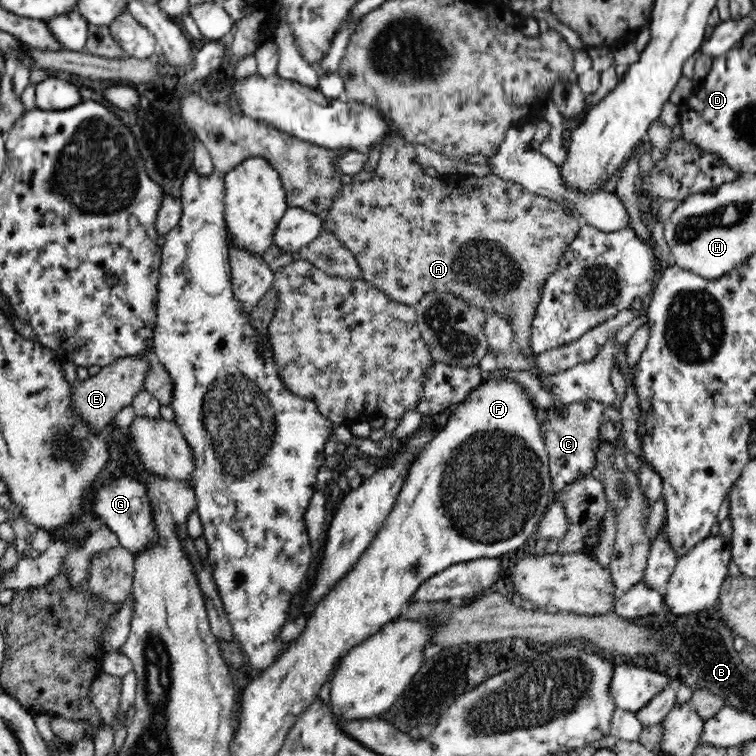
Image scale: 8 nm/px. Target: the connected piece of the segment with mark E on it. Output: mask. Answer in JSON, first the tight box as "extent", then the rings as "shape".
{"extent":[71,351,152,433],"shape":[[[151,351],[150,354],[144,354],[144,356],[122,356],[108,367],[102,367],[93,377],[89,376],[73,384],[71,402],[74,413],[82,421],[86,421],[94,433],[102,431],[104,427],[110,425],[118,412],[132,405],[134,397],[143,389],[152,355]]]}

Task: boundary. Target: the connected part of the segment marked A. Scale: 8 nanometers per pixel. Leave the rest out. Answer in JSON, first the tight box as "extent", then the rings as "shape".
{"extent":[321,133,583,357],"shape":[[[392,133],[383,140],[381,155],[375,168],[374,176],[367,182],[354,180],[352,183],[346,183],[340,186],[340,190],[335,198],[335,202],[328,211],[328,215],[322,220],[321,229],[328,229],[342,241],[344,247],[350,249],[354,253],[354,257],[362,269],[362,278],[373,284],[380,292],[391,298],[395,303],[404,306],[415,306],[420,302],[424,295],[429,292],[448,292],[460,299],[464,299],[466,303],[474,303],[476,307],[485,311],[494,311],[500,317],[508,317],[508,321],[512,323],[513,340],[516,343],[517,350],[522,351],[528,357],[532,356],[530,329],[535,315],[536,307],[541,299],[541,292],[546,279],[558,268],[559,260],[562,258],[568,245],[575,239],[583,220],[573,214],[567,214],[566,208],[557,201],[551,200],[546,196],[534,194],[519,184],[514,184],[509,180],[502,180],[496,175],[485,175],[476,177],[472,175],[462,175],[458,173],[446,173],[437,177],[429,176],[424,173],[424,167],[416,158],[414,143],[409,143],[401,135]]]}

